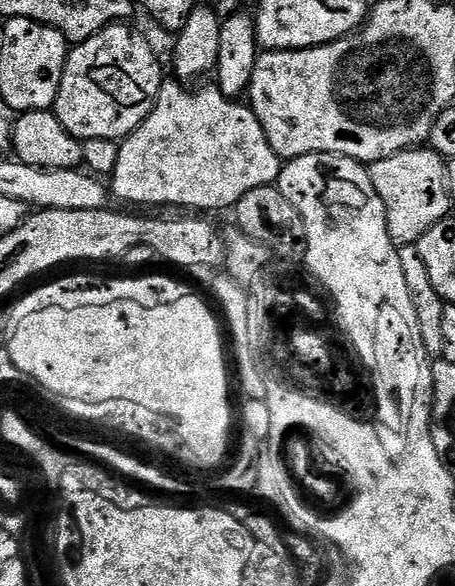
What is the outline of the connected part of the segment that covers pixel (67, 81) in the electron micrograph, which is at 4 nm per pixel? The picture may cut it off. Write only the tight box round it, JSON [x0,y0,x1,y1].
[53,23,164,142]

